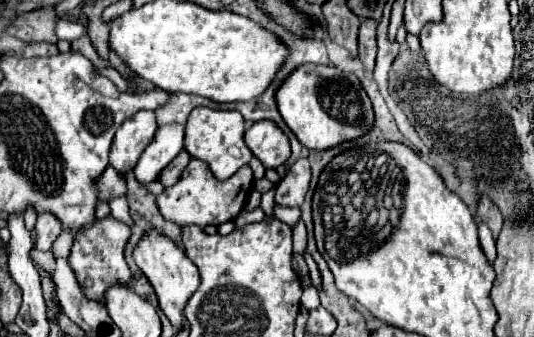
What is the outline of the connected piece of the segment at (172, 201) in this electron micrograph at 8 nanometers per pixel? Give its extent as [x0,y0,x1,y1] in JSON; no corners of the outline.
[156,160,254,228]

